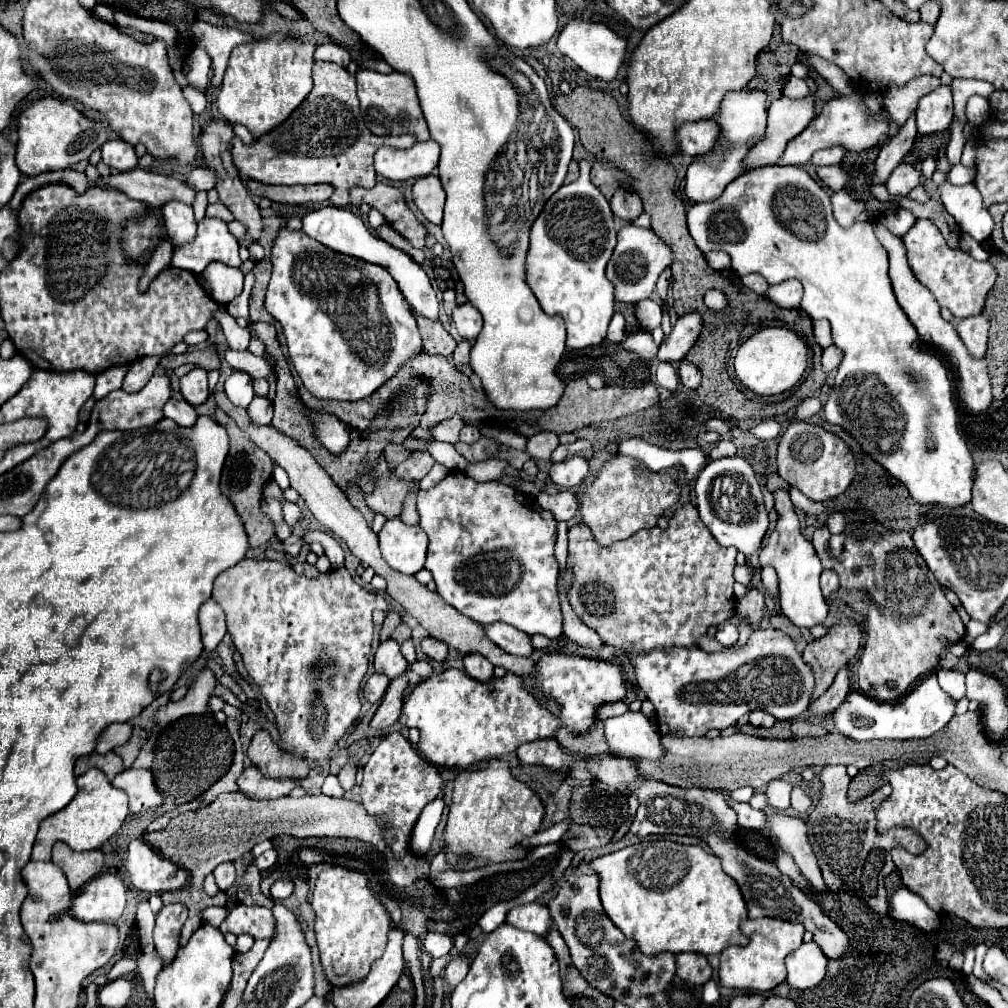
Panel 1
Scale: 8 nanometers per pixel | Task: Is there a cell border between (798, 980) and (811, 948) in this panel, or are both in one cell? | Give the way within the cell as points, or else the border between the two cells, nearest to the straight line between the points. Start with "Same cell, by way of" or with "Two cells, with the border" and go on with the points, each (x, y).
Same cell, by way of (802, 964)

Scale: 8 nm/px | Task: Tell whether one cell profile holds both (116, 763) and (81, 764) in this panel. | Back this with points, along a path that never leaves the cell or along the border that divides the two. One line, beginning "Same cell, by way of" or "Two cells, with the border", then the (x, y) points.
Same cell, by way of (98, 759)

